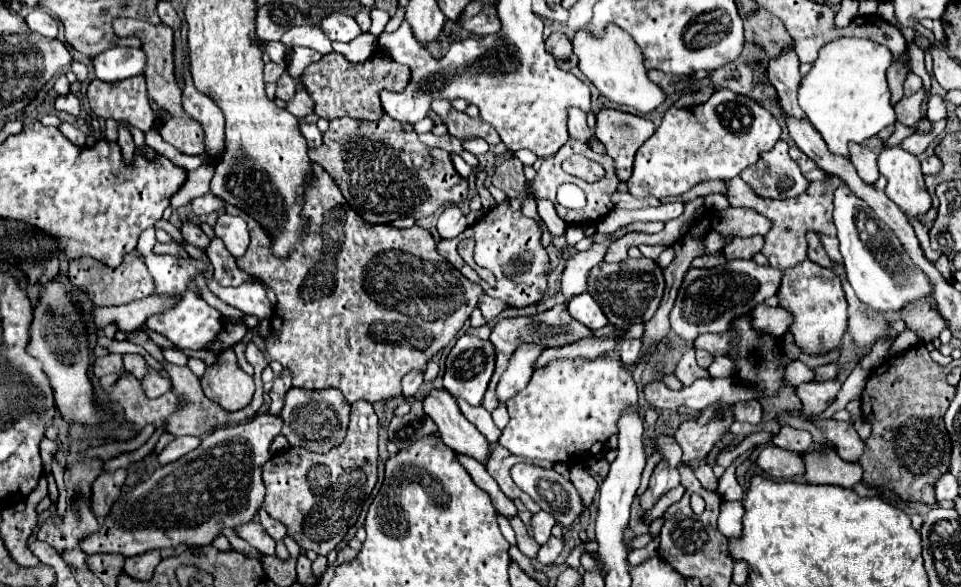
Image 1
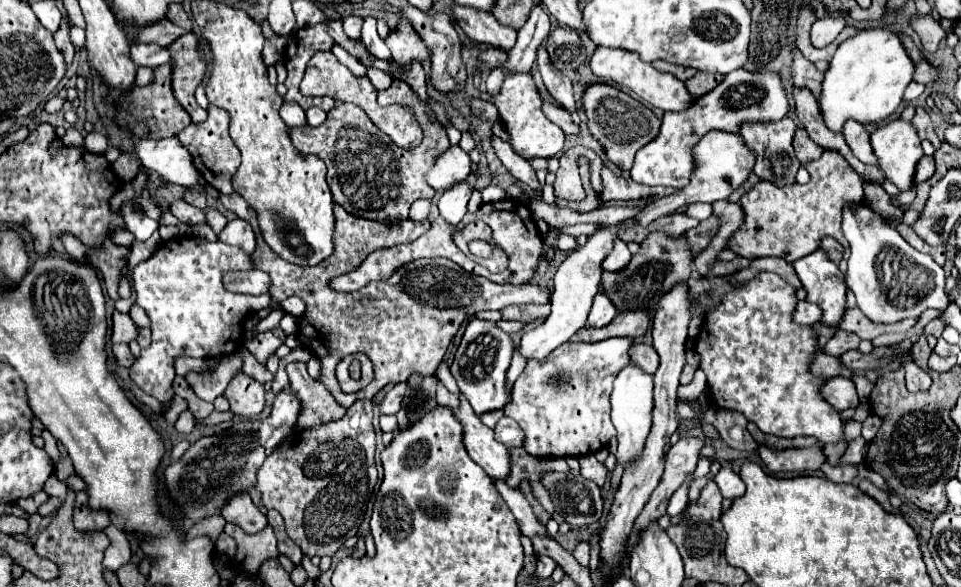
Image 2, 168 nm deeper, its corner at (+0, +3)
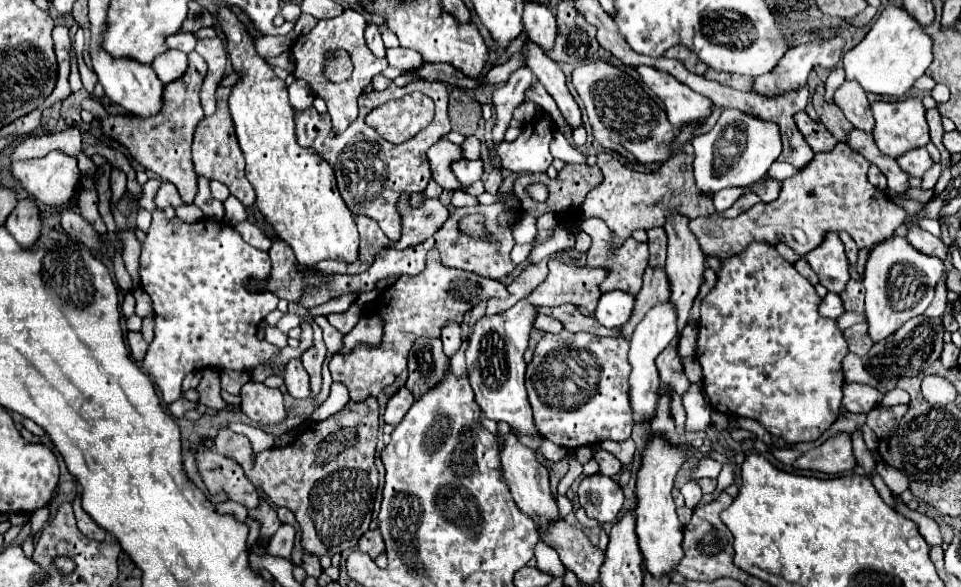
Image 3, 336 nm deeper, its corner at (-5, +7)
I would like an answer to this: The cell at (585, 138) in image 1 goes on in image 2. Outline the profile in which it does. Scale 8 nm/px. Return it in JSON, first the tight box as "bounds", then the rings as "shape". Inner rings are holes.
{"bounds":[537,45,575,111],"shape":[[[539,45],[537,49],[537,69],[543,77],[543,83],[545,83],[545,89],[549,91],[549,95],[553,99],[557,99],[567,111],[575,111],[575,99],[573,99],[573,85],[571,81],[561,75],[559,69],[555,69],[549,61],[549,53],[543,45]]]}

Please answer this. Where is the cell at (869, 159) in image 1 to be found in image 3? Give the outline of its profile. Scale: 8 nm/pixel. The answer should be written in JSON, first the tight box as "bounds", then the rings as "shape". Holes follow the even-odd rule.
{"bounds":[834,81,874,133],"shape":[[[844,81],[842,87],[834,93],[834,101],[842,109],[844,117],[860,131],[872,133],[874,131],[874,117],[866,93],[856,81]]]}

